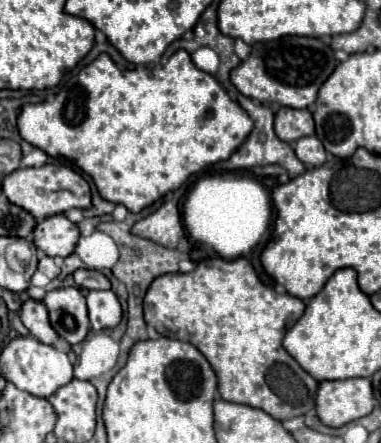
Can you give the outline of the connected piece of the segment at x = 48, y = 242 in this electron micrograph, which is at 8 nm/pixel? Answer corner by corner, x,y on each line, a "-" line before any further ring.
64,214
48,216
34,228
34,244
38,250
42,250
46,256
60,256
66,258
74,252
76,240
80,236
78,226
70,222

